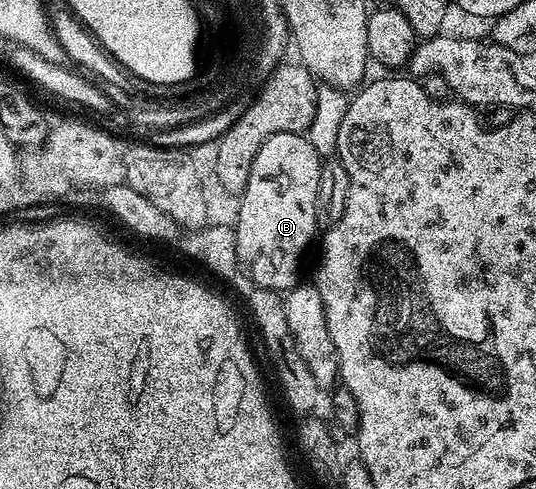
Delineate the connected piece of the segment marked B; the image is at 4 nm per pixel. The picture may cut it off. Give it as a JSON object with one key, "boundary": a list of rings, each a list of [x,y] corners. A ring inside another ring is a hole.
{"boundary":[[[274,134],[261,144],[249,172],[249,180],[238,199],[239,219],[233,222],[236,232],[238,265],[255,281],[260,290],[286,292],[300,285],[303,257],[311,246],[317,231],[317,184],[321,176],[321,157],[303,134]]]}

